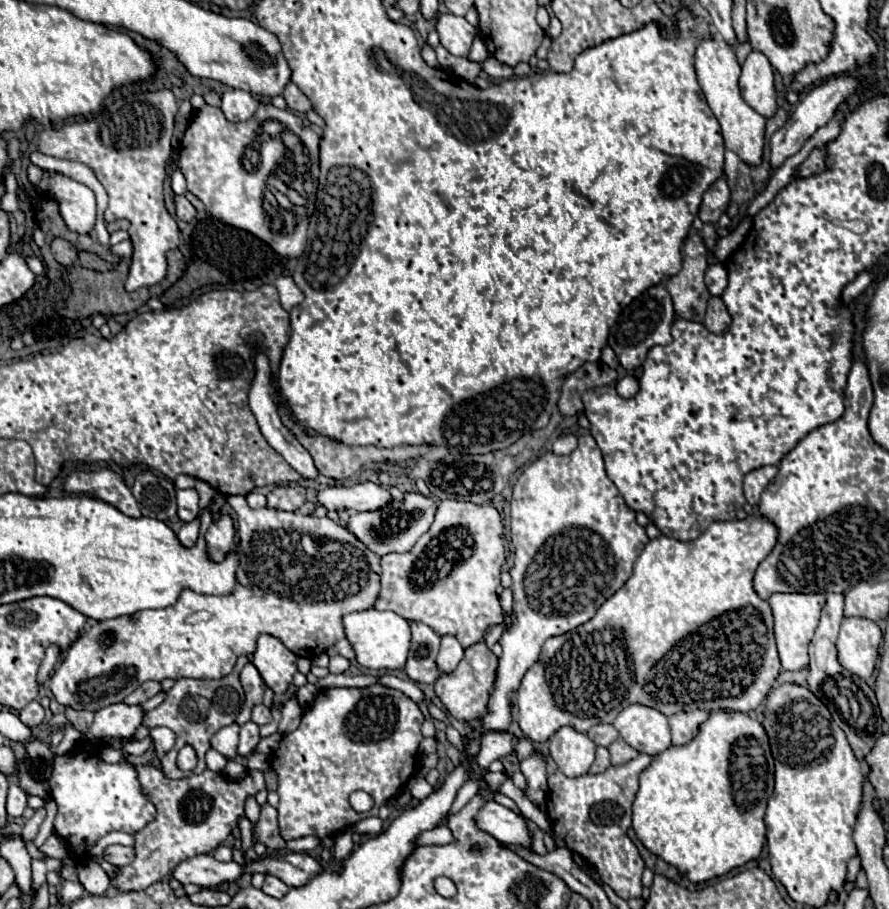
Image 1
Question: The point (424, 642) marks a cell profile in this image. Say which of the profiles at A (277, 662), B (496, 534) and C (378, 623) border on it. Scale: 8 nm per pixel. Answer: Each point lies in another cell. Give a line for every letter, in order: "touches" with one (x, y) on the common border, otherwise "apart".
A: apart
B: touches (428, 626)
C: touches (409, 646)

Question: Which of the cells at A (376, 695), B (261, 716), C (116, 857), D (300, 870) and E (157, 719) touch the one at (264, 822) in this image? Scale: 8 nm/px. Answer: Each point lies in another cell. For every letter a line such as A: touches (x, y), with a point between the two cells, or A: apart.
A: touches (278, 826)
B: apart
C: apart
D: touches (277, 852)
E: apart

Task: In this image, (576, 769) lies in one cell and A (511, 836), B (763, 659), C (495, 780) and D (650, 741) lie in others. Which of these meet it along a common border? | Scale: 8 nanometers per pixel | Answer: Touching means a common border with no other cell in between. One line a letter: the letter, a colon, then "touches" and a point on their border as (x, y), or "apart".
A: apart
B: touches (565, 726)
C: apart
D: apart

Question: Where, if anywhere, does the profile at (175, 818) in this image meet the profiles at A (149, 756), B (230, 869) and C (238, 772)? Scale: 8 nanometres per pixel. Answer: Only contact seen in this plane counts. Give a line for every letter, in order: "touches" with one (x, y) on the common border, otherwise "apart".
A: touches (149, 764)
B: touches (186, 859)
C: touches (233, 778)

